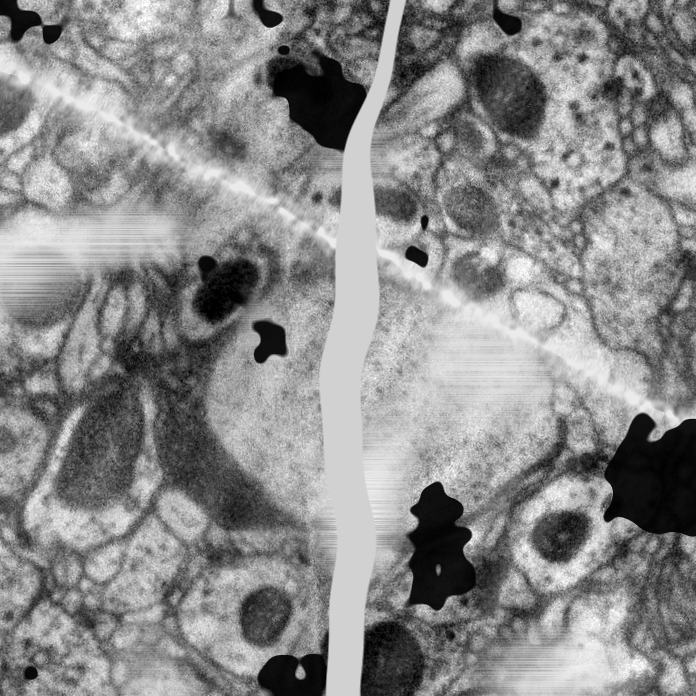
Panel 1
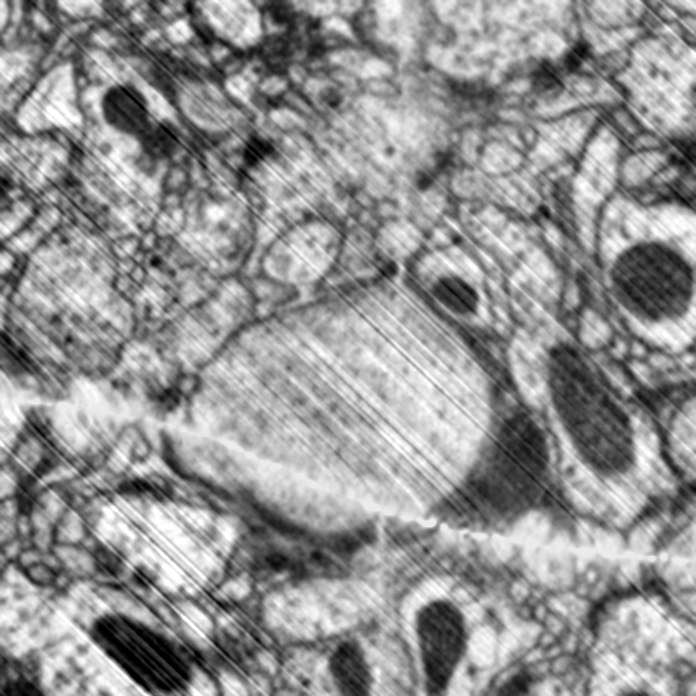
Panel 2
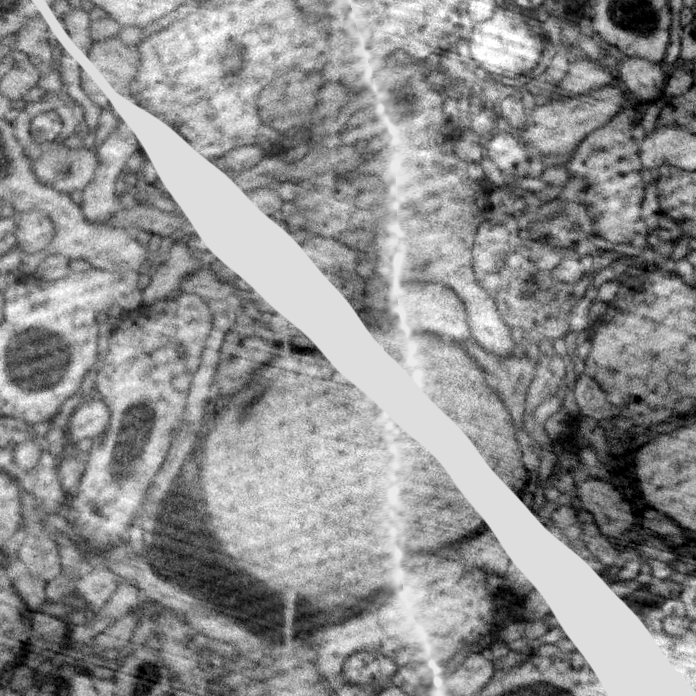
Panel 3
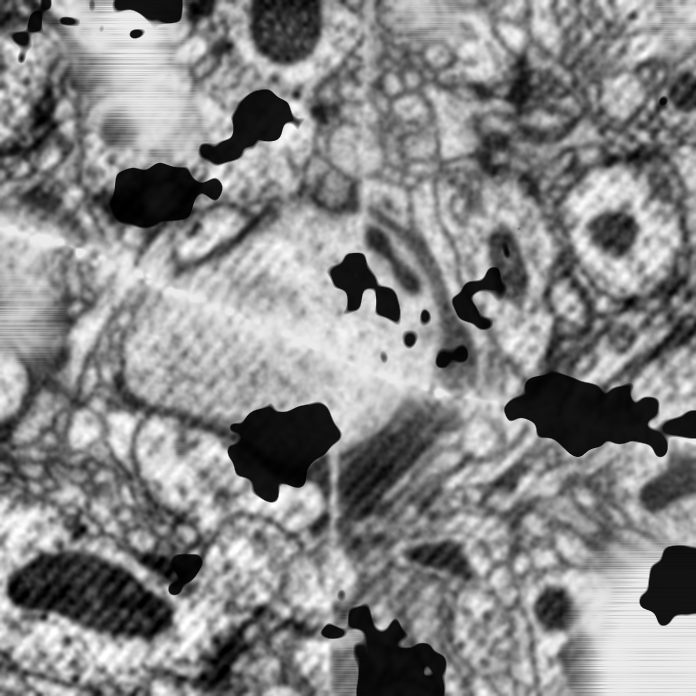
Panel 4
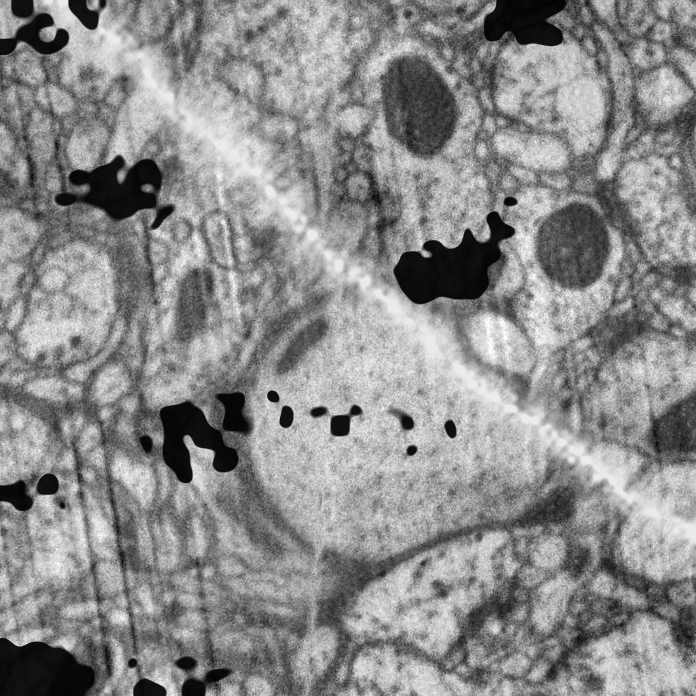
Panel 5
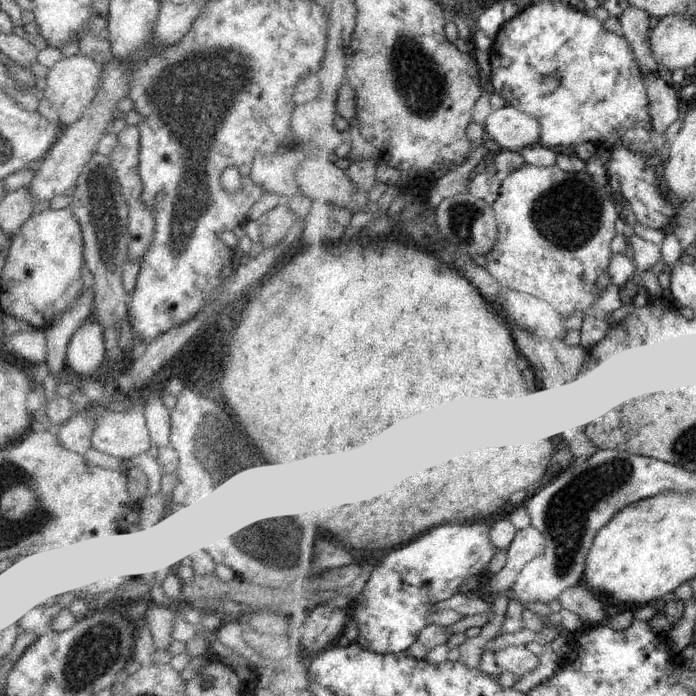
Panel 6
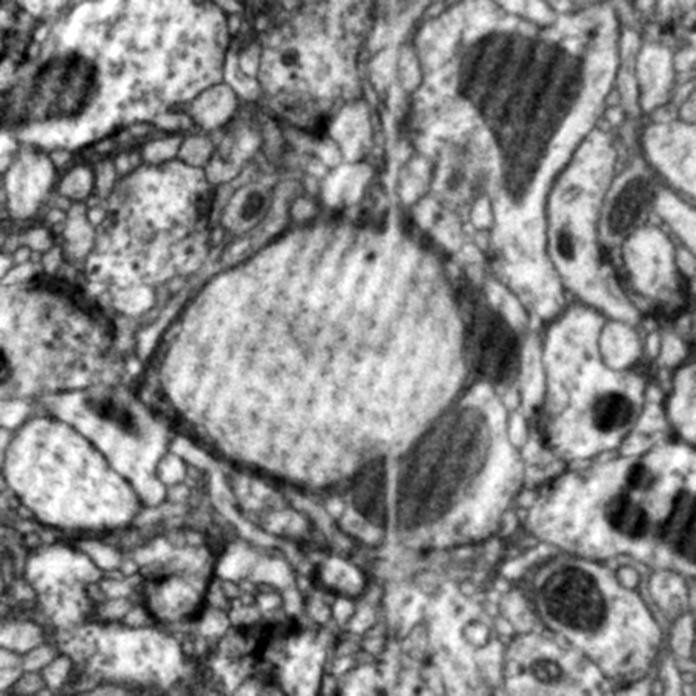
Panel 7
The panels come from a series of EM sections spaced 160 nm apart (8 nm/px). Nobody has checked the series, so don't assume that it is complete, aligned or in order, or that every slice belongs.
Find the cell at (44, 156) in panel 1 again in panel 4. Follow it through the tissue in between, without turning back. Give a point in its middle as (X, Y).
(623, 96)

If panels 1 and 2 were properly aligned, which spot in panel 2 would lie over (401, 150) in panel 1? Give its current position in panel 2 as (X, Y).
(291, 179)

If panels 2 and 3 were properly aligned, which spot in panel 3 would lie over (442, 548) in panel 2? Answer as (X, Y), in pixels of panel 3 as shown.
(229, 637)

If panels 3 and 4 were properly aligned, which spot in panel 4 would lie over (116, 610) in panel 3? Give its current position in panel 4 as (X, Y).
(509, 483)

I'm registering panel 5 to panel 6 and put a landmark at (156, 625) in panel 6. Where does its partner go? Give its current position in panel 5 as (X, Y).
(167, 627)

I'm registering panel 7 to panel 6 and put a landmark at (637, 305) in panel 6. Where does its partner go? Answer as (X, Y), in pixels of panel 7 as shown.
(62, 274)

